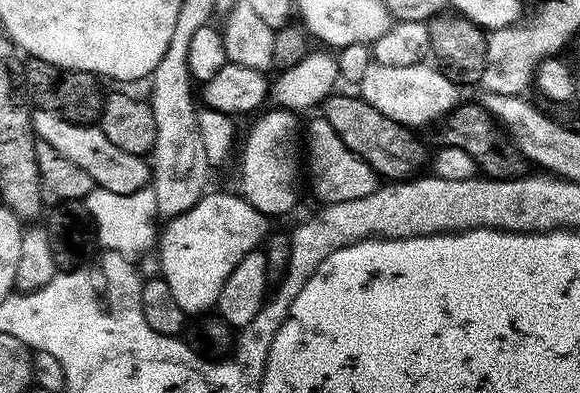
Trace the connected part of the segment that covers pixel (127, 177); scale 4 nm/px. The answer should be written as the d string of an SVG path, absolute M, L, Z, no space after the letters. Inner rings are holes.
M33 109L30 114L33 135L39 141L50 144L54 152L74 160L82 172L90 172L93 183L101 190L115 194L133 194L143 189L150 180L150 166L139 154L124 152L117 145L110 143L96 124L81 124L79 121L63 118L54 112ZM84 125L84 126L79 126Z

